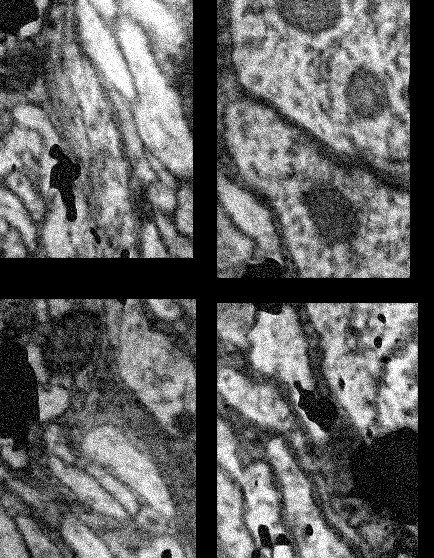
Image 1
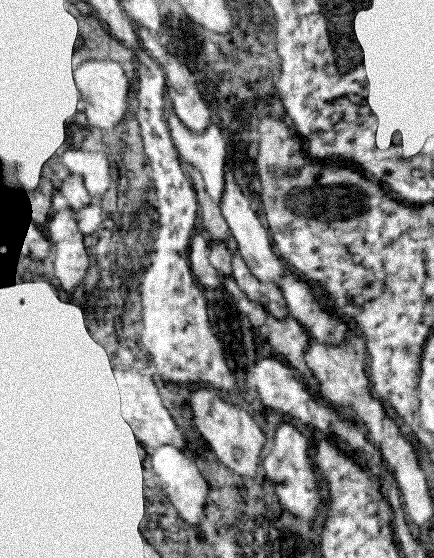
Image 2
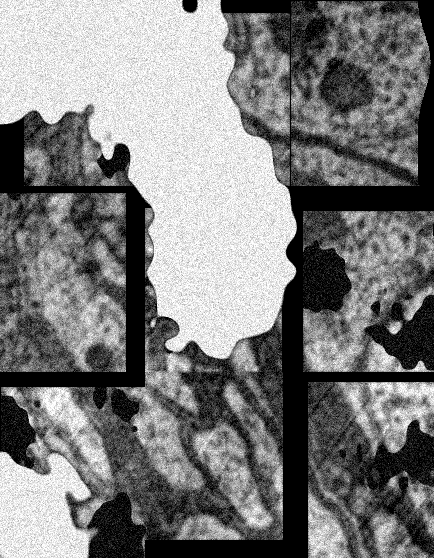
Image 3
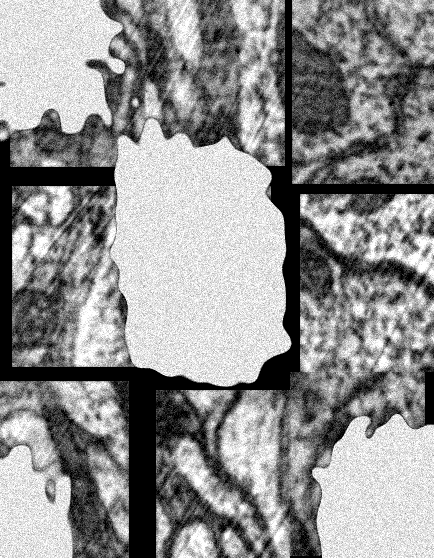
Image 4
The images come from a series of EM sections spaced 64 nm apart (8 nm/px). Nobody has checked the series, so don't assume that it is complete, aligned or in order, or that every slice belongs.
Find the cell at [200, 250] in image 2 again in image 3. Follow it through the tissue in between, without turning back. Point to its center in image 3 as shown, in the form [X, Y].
[111, 267]

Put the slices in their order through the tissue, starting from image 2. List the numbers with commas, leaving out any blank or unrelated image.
2, 4, 1, 3

